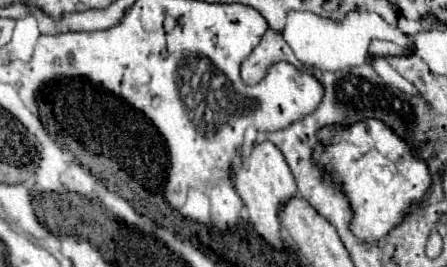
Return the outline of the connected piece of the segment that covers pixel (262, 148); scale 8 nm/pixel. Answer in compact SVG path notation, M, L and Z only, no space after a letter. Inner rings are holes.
M262 141L262 143L254 143L252 145L252 151L242 157L236 173L234 173L234 179L232 179L238 195L242 197L244 205L248 207L250 211L250 221L256 229L258 235L262 235L274 249L282 249L284 247L284 237L280 233L280 221L278 221L278 209L280 209L280 203L284 199L290 199L294 195L298 195L298 189L296 189L296 181L294 181L294 175L282 155L282 151L274 145L274 143L268 143L268 141Z

